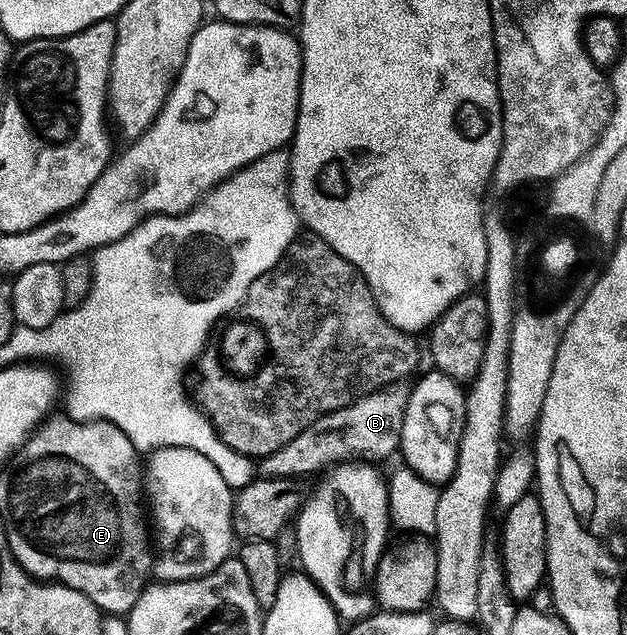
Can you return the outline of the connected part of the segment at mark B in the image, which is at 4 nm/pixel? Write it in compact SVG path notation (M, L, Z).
M407 381L393 382L383 390L375 390L373 394L357 398L348 406L323 414L314 420L314 424L298 432L290 444L282 444L282 448L259 459L259 473L269 478L300 480L303 474L319 475L341 462L376 460L372 458L384 458L392 453L395 455L400 445L400 429L409 393Z

